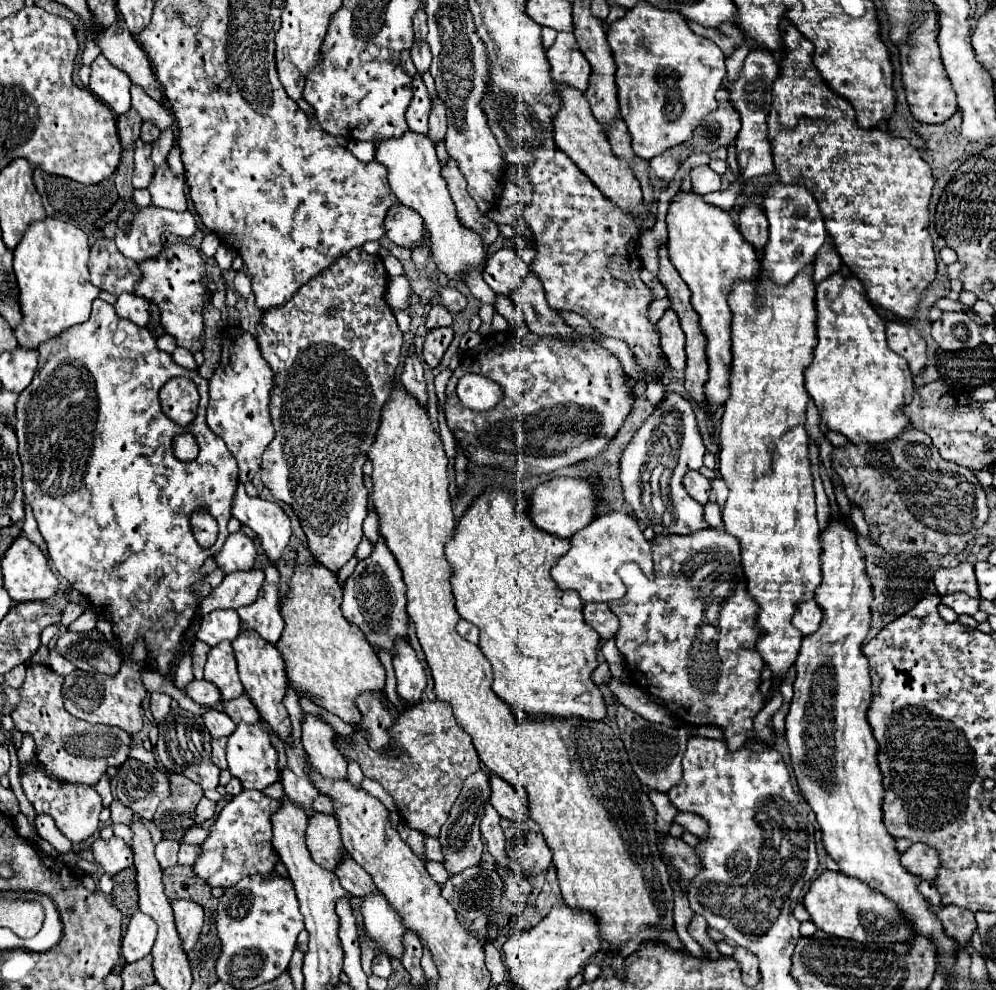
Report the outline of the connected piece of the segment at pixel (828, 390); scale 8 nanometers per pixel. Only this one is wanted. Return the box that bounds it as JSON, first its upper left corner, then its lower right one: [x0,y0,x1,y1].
[806,273,912,443]

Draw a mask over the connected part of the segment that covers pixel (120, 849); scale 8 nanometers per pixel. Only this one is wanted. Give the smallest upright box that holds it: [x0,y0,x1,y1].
[92,837,132,875]

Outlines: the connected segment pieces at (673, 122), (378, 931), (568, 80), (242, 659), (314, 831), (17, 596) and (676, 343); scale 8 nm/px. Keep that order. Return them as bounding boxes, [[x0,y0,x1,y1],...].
[[606,3,726,161],[360,891,406,959],[546,33,590,91],[234,631,292,745],[306,813,344,871],[2,535,60,603],[656,309,686,373]]

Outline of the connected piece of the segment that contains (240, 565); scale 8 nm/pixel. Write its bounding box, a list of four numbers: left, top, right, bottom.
[214,531,258,575]

